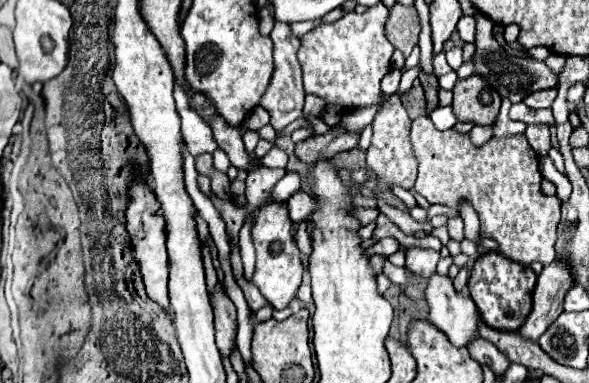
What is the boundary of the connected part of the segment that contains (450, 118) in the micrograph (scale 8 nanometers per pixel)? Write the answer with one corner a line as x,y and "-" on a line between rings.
438,107
436,111
430,113
430,119
432,119
432,123
436,125
436,129
440,129
440,131
452,129
452,127
458,123
456,115
452,113
452,107

